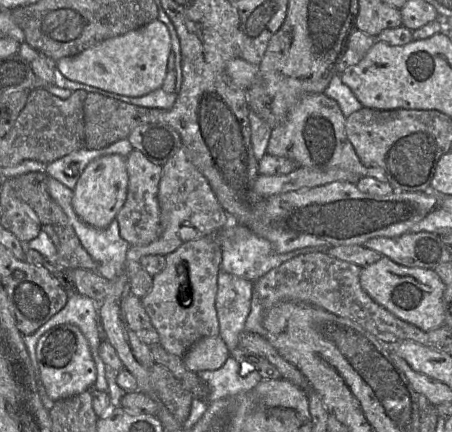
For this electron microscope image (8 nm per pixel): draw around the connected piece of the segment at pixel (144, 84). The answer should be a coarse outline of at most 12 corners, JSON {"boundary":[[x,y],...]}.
{"boundary":[[156,19],[64,57],[71,81],[141,97],[167,74],[169,30]]}

